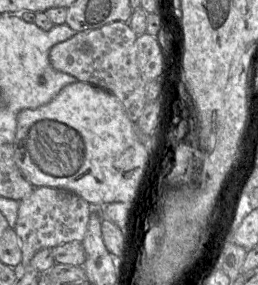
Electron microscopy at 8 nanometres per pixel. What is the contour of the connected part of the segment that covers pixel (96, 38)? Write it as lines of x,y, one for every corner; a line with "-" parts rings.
115,21
98,29
78,32
70,39
54,45
49,53
50,62
56,70
115,95
129,119
136,123
147,104
147,82
137,62
137,38
128,22

